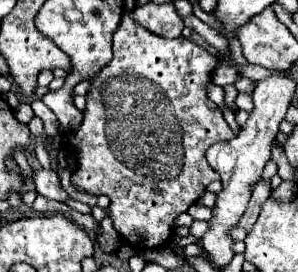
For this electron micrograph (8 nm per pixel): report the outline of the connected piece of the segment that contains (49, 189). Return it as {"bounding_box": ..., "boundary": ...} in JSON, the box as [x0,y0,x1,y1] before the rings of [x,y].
{"bounding_box":[33,169,69,201],"boundary":[[[39,169],[33,173],[33,183],[39,195],[53,199],[53,201],[65,201],[69,195],[63,191],[59,175],[51,169]]]}

